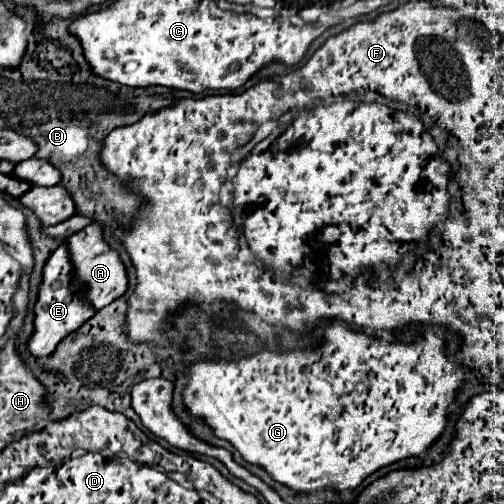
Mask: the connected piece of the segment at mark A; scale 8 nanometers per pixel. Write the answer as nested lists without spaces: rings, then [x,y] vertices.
[[[89,224],[83,230],[75,232],[73,236],[69,236],[65,240],[67,250],[69,250],[69,260],[75,268],[73,272],[73,282],[71,282],[71,292],[81,296],[85,304],[89,304],[91,308],[99,310],[107,304],[111,304],[111,300],[115,300],[117,296],[121,296],[127,288],[127,276],[125,276],[125,266],[119,260],[119,254],[115,250],[111,250],[103,238],[101,238],[101,228],[99,224]]]

